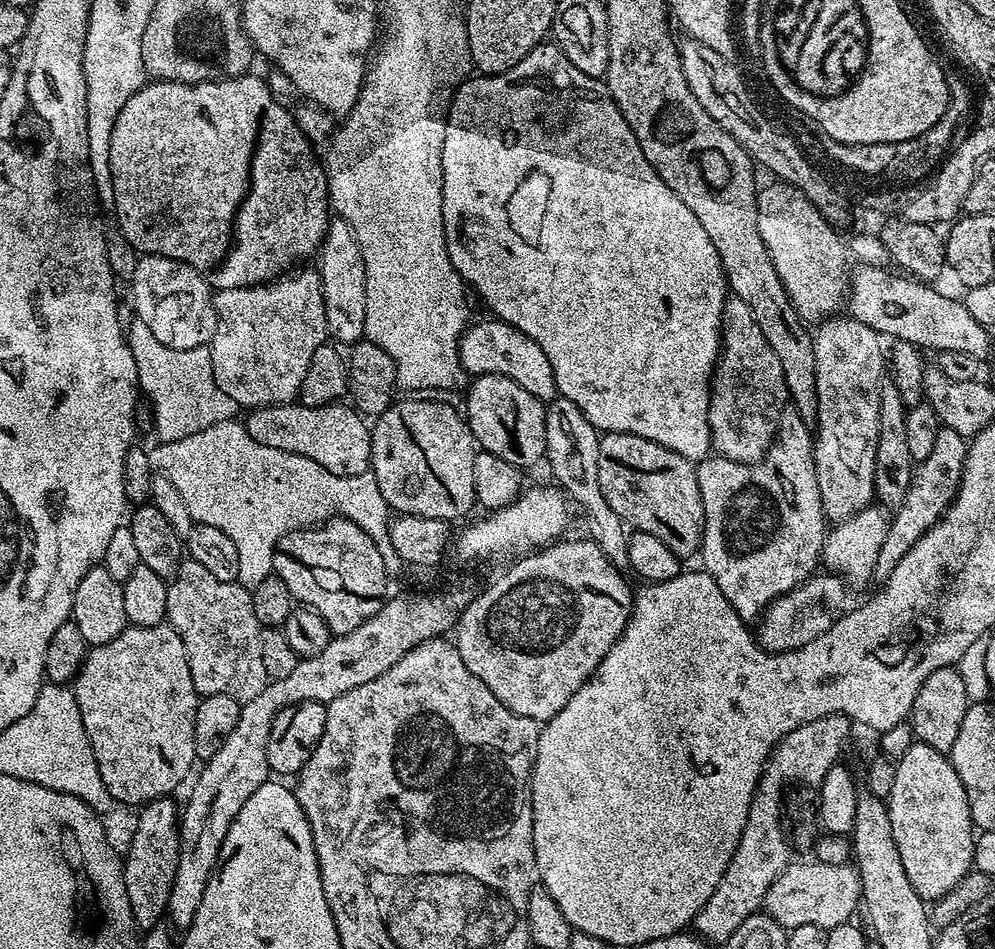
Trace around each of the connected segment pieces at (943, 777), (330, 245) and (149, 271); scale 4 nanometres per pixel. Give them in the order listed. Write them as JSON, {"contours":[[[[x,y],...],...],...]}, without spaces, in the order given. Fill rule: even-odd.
{"contours":[[[[914,742],[906,754],[895,761],[894,790],[886,798],[890,814],[890,830],[894,830],[894,842],[906,869],[910,886],[925,902],[941,900],[955,884],[972,868],[972,842],[974,825],[968,795],[958,778],[956,769],[947,755],[930,746]]],[[[336,218],[329,223],[327,233],[318,249],[319,256],[318,271],[326,306],[329,337],[340,346],[359,344],[365,339],[366,262],[362,258],[358,238],[347,222]]],[[[165,256],[139,257],[140,261],[132,268],[132,300],[136,303],[135,319],[146,322],[150,326],[150,334],[162,342],[162,346],[170,346],[174,350],[194,350],[211,345],[212,335],[216,329],[216,305],[213,289],[204,281],[198,270],[190,265]]]]}

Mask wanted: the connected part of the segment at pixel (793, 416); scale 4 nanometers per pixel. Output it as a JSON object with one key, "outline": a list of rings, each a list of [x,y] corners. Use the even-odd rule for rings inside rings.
{"outline":[[[795,406],[785,407],[768,453],[756,464],[739,464],[712,454],[696,464],[696,477],[704,511],[704,541],[698,553],[699,559],[704,559],[703,571],[714,578],[718,590],[722,590],[726,602],[732,604],[741,620],[755,621],[772,600],[812,576],[817,571],[816,563],[819,565],[822,560],[826,517],[818,490],[814,436],[809,421],[800,417]]]}

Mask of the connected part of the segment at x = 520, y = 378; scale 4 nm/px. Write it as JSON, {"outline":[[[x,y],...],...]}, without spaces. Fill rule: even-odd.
{"outline":[[[487,318],[481,324],[469,323],[460,336],[458,351],[460,364],[469,377],[505,376],[510,382],[518,382],[522,390],[534,394],[534,398],[542,401],[556,399],[556,379],[554,366],[550,366],[550,358],[534,338],[522,334],[522,330],[511,328],[509,324],[495,318]]]}

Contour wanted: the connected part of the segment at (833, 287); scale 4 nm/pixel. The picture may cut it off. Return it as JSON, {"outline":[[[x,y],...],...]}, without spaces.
{"outline":[[[772,182],[769,188],[761,187],[756,197],[758,234],[766,242],[778,278],[806,322],[823,322],[841,311],[850,288],[850,256],[845,241],[823,214],[812,205],[795,184]]]}

